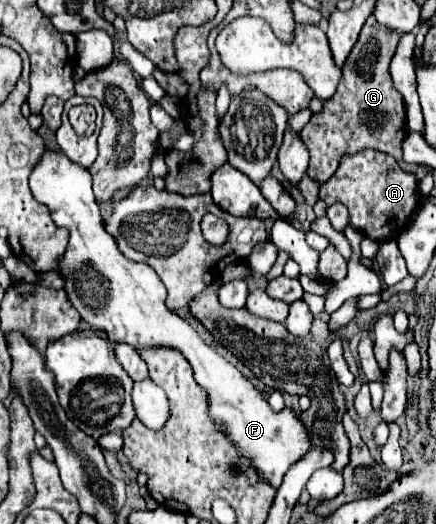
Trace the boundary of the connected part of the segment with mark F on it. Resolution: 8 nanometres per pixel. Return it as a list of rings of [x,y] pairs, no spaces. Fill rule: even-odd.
[[[46,149],[40,163],[30,173],[30,189],[34,199],[48,207],[54,223],[58,227],[68,227],[70,231],[68,249],[58,271],[66,279],[68,299],[78,309],[82,321],[104,331],[112,343],[128,343],[136,349],[172,347],[180,351],[192,365],[196,383],[206,393],[208,415],[212,421],[222,427],[222,433],[234,443],[238,455],[250,459],[258,477],[278,489],[286,471],[312,449],[304,423],[300,423],[300,413],[290,407],[272,411],[266,397],[250,379],[208,347],[182,317],[166,307],[166,289],[156,271],[146,267],[146,263],[126,259],[114,237],[106,233],[92,193],[92,177],[88,169],[72,163],[62,153]],[[90,269],[94,271],[94,277],[86,277],[90,275]]]

